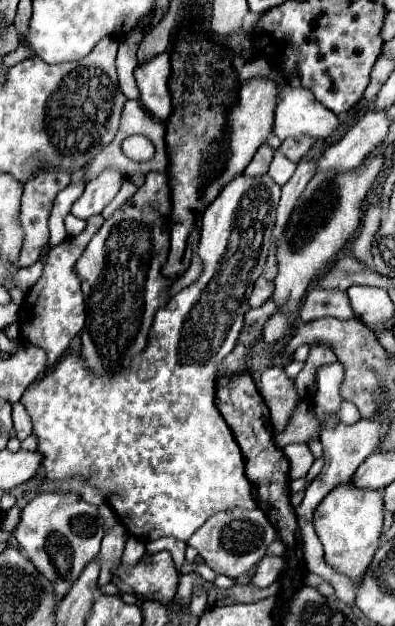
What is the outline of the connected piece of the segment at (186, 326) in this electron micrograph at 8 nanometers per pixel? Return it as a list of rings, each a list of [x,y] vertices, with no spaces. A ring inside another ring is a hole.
[[[238,175],[202,215],[202,237],[198,243],[202,275],[156,313],[148,345],[132,359],[130,371],[102,377],[86,371],[78,355],[66,355],[42,379],[34,381],[20,399],[32,417],[32,433],[38,437],[38,451],[44,455],[46,477],[54,483],[80,477],[90,487],[100,489],[106,505],[118,515],[118,521],[142,543],[160,537],[188,541],[212,515],[234,507],[256,507],[254,485],[244,473],[244,455],[216,409],[214,385],[222,359],[234,349],[240,335],[248,311],[248,293],[264,271],[278,201],[280,187],[268,175]],[[232,229],[234,255],[230,251]]]

